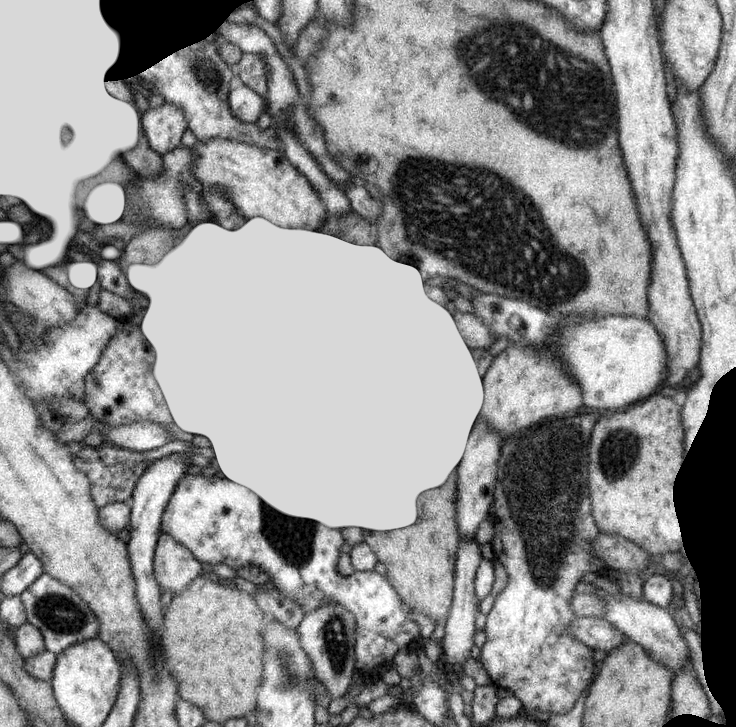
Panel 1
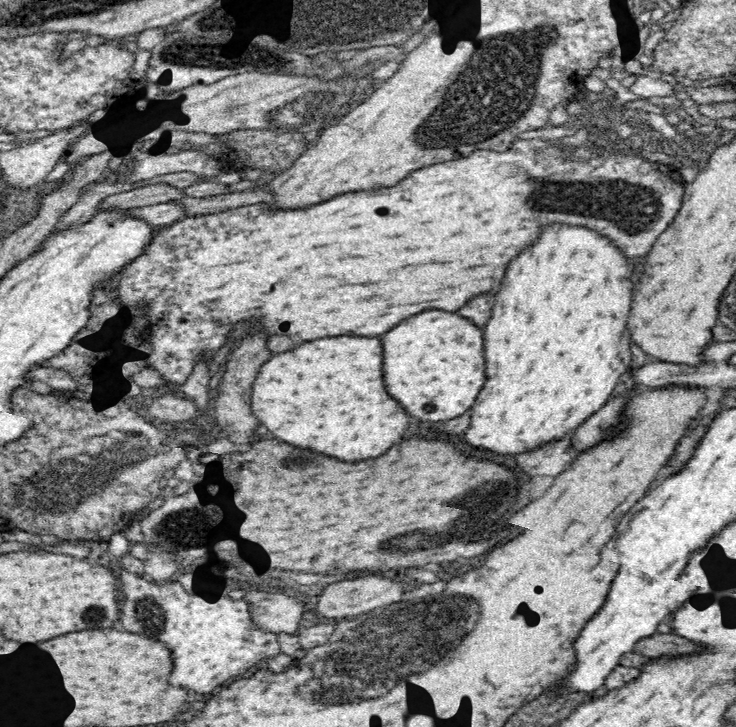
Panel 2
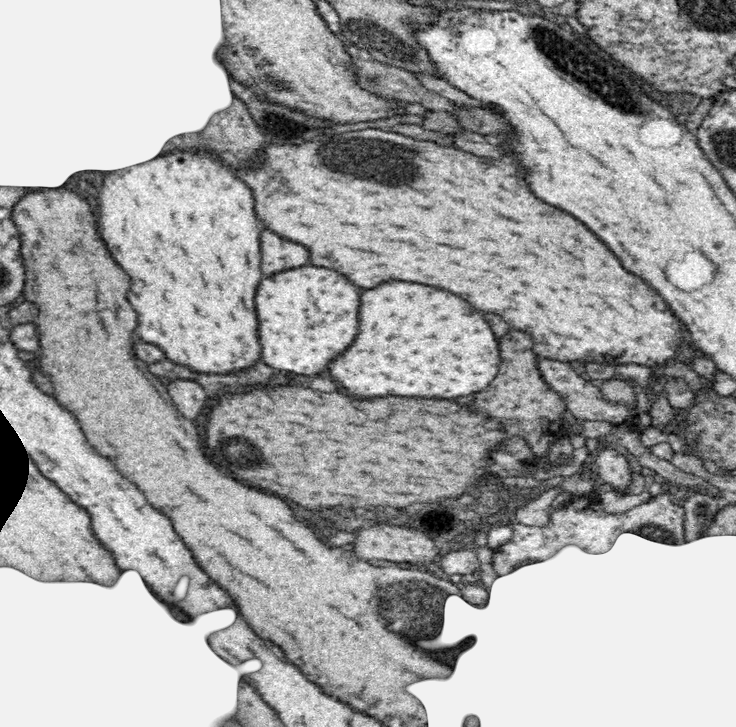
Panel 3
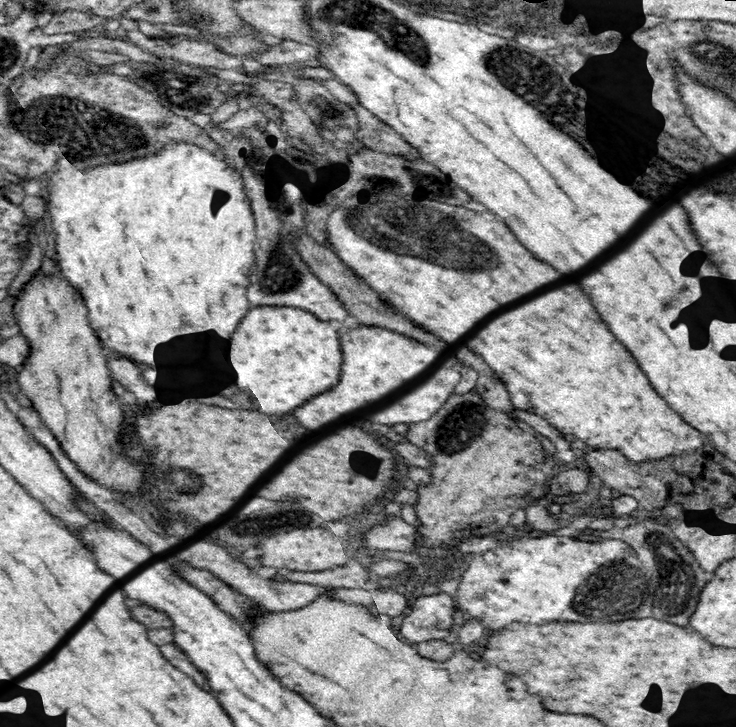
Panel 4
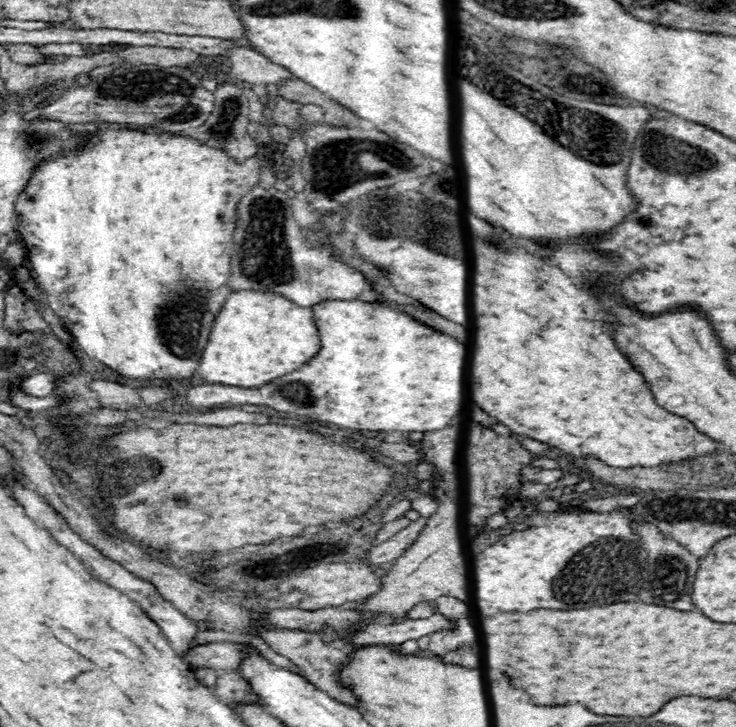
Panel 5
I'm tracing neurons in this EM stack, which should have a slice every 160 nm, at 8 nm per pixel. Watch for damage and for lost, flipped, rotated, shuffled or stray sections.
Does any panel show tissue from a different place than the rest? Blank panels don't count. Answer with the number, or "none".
1

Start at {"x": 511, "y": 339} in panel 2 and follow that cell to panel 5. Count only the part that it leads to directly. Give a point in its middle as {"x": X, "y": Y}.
{"x": 130, "y": 238}

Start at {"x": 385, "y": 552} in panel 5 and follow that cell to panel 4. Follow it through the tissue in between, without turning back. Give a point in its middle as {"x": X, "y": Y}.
{"x": 395, "y": 536}

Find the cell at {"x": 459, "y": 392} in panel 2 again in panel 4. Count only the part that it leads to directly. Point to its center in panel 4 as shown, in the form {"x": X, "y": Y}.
{"x": 275, "y": 357}

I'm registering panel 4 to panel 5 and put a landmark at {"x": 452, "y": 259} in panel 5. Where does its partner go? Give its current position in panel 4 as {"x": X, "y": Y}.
{"x": 465, "y": 277}

